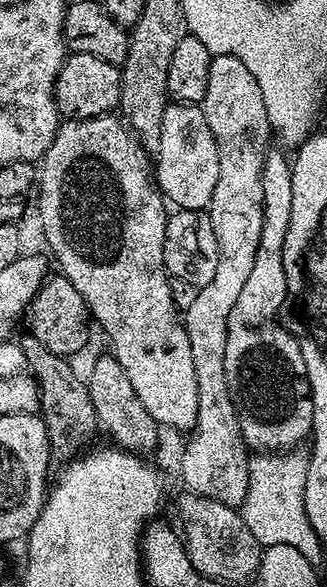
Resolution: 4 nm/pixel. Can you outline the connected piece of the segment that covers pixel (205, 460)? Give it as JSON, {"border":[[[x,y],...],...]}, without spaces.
{"border":[[[216,56],[211,59],[208,90],[204,90],[200,107],[220,156],[220,178],[216,178],[216,190],[212,190],[208,209],[218,243],[218,261],[212,282],[199,288],[192,306],[184,310],[192,363],[196,366],[196,423],[182,456],[182,480],[187,493],[241,506],[248,492],[252,456],[240,434],[240,422],[226,389],[224,342],[228,338],[228,314],[232,314],[232,306],[236,306],[236,297],[252,271],[256,246],[260,244],[264,218],[260,174],[272,144],[272,129],[260,86],[256,86],[256,78],[252,78],[240,58]]]}

